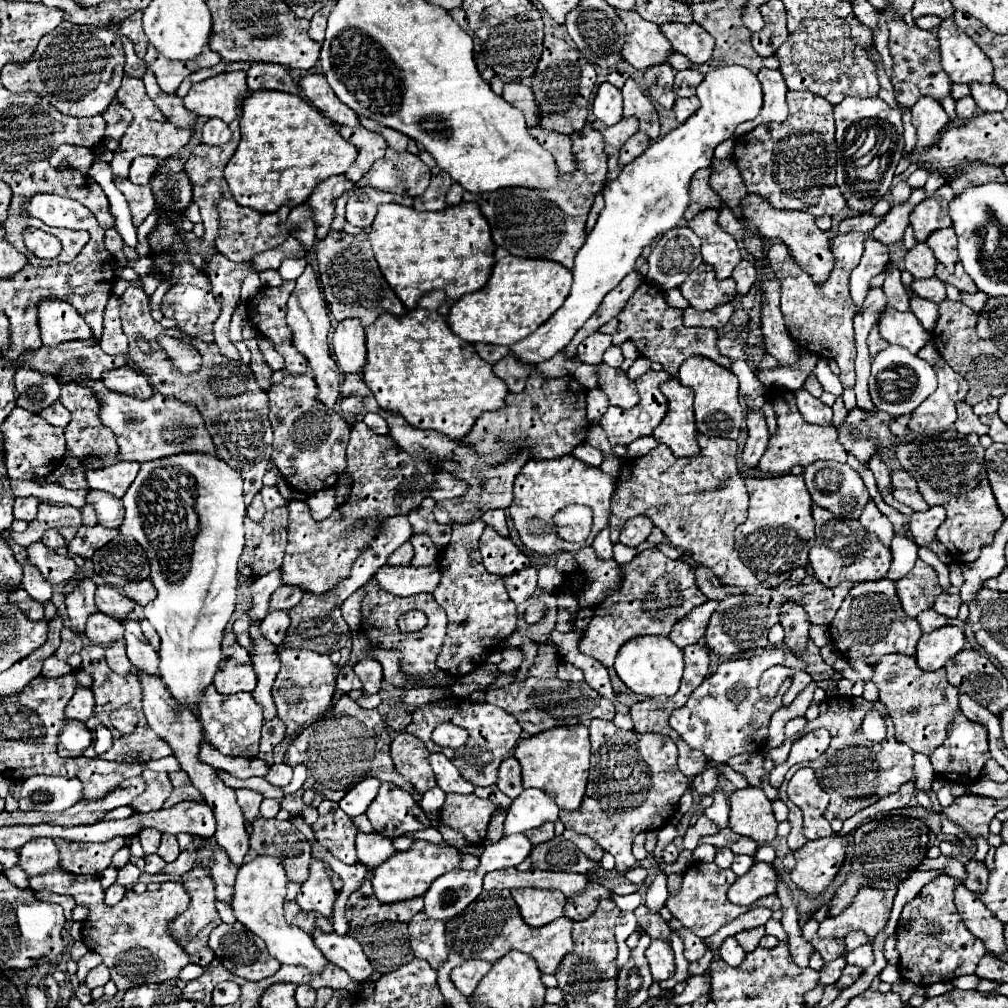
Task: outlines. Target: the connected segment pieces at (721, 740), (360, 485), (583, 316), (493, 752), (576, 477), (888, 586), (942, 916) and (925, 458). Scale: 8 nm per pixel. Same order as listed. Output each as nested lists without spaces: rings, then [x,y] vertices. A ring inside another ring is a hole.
[[[767,649],[743,659],[729,659],[719,665],[715,673],[711,673],[689,697],[689,701],[671,713],[669,725],[681,735],[681,739],[707,755],[709,761],[723,765],[729,757],[741,753],[757,753],[767,743],[767,727],[771,715],[781,707],[783,695],[791,683],[783,683],[777,697],[773,701],[761,701],[757,693],[759,675],[773,665],[785,667],[805,667],[805,661],[793,653],[783,649]]]
[[[363,421],[355,423],[347,445],[347,473],[353,477],[349,499],[321,523],[311,517],[305,501],[289,501],[289,543],[281,565],[283,583],[299,585],[311,593],[325,593],[339,585],[339,581],[349,577],[355,559],[373,543],[373,537],[387,519],[409,515],[429,497],[437,471],[441,467],[421,455],[397,449],[389,435],[373,433]]]
[[[725,65],[709,71],[697,85],[697,97],[701,107],[683,125],[653,141],[643,155],[623,167],[617,179],[603,187],[605,209],[599,213],[593,231],[587,235],[583,247],[575,255],[569,297],[561,309],[557,309],[549,321],[545,321],[545,325],[511,347],[513,355],[517,355],[521,361],[537,365],[539,361],[551,359],[557,351],[567,347],[591,313],[597,311],[603,297],[615,289],[627,273],[631,273],[643,247],[651,245],[657,235],[683,223],[681,219],[689,205],[689,185],[693,173],[709,167],[713,149],[725,139],[733,137],[739,123],[755,119],[763,103],[757,75],[741,65]]]
[[[447,697],[443,701],[431,703],[431,705],[423,705],[413,709],[413,721],[407,725],[407,731],[413,733],[415,737],[419,737],[429,751],[441,751],[443,755],[447,755],[455,767],[459,769],[459,773],[471,781],[473,785],[479,787],[487,787],[487,785],[495,785],[497,783],[497,769],[499,763],[511,753],[511,749],[517,745],[517,741],[521,739],[521,727],[517,723],[515,717],[511,717],[509,713],[505,713],[503,709],[497,709],[493,705],[477,705],[471,703],[469,699],[463,697]],[[441,723],[453,723],[459,727],[465,727],[469,731],[469,739],[463,747],[451,749],[451,747],[439,747],[431,741],[431,733],[437,725]]]
[[[565,455],[559,461],[547,461],[547,463],[553,463],[555,483],[553,485],[529,485],[529,465],[525,465],[523,471],[515,479],[515,499],[507,511],[515,523],[515,529],[523,545],[529,551],[535,551],[539,555],[553,555],[557,551],[577,553],[577,549],[591,545],[597,533],[607,527],[607,521],[611,517],[611,493],[615,489],[615,481],[607,473],[603,473],[599,467],[589,467],[571,455]],[[571,503],[581,503],[593,509],[593,529],[591,529],[589,539],[581,545],[565,543],[563,539],[557,537],[557,531],[553,529],[555,513]]]
[[[889,579],[857,583],[841,603],[833,623],[829,625],[829,631],[833,647],[841,657],[845,657],[847,661],[861,659],[869,665],[875,665],[883,655],[889,653],[913,655],[915,645],[923,633],[917,619],[907,617],[901,609],[895,585]]]
[[[941,873],[937,879],[927,883],[921,893],[903,907],[897,925],[897,951],[901,953],[899,969],[901,977],[917,985],[931,985],[937,981],[953,981],[959,975],[971,975],[977,969],[977,961],[987,953],[985,945],[965,929],[953,895],[959,879]]]
[[[949,429],[943,433],[903,441],[895,447],[895,453],[903,469],[915,477],[923,499],[929,505],[943,505],[947,509],[947,519],[937,529],[937,539],[951,551],[957,563],[975,561],[981,553],[981,547],[993,541],[995,531],[1005,521],[1003,513],[997,509],[997,501],[989,487],[983,461],[985,451],[979,443],[979,437],[961,435]]]

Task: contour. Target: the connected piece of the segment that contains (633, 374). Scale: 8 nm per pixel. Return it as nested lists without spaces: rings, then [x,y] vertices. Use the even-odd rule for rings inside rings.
[[[639,355],[639,357],[635,359],[635,363],[631,365],[631,369],[627,371],[627,377],[629,377],[631,381],[635,381],[639,375],[643,375],[643,373],[649,371],[649,369],[651,369],[651,361],[649,361],[647,357],[641,357],[641,355]]]

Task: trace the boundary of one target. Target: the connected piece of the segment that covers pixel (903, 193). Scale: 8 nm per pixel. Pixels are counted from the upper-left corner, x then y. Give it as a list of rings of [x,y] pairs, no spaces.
[[[899,181],[897,185],[891,187],[891,201],[893,203],[905,203],[911,195],[911,187],[905,181]]]

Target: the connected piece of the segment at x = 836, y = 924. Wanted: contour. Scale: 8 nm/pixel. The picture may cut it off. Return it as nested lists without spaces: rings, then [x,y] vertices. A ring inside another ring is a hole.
[[[861,887],[857,897],[853,899],[853,905],[849,905],[841,915],[837,917],[827,917],[821,925],[817,935],[823,937],[833,937],[833,939],[843,939],[843,935],[849,935],[851,931],[863,931],[873,945],[879,931],[885,929],[895,889],[891,891],[877,891],[871,887]]]

